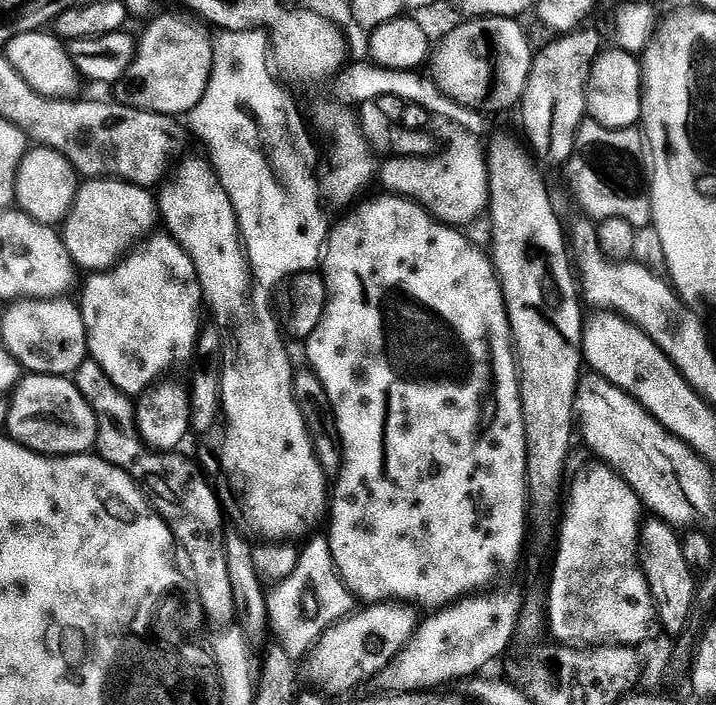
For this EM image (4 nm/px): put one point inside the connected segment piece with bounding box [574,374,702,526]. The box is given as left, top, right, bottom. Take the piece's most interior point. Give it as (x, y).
(616, 427)

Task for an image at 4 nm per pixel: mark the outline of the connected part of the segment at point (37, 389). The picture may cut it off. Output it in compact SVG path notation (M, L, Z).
M28 374L11 393L7 435L41 456L79 456L96 448L96 411L82 398L71 379Z

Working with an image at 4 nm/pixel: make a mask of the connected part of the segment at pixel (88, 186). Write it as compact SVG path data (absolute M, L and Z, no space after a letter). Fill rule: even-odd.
M92 178L81 183L76 201L72 203L72 211L62 224L64 245L72 255L73 265L87 270L111 268L137 238L149 231L147 228L157 214L157 201L147 188L137 188L135 184L125 184L123 180L111 178Z

